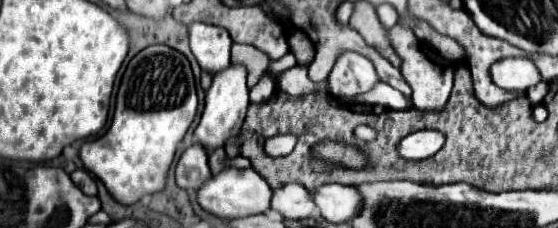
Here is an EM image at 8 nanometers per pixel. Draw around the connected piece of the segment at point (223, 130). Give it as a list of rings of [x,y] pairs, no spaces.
[[[229,65],[225,71],[213,77],[213,83],[205,95],[205,109],[199,125],[195,127],[195,139],[203,145],[205,151],[213,151],[215,147],[223,147],[231,135],[241,131],[249,107],[249,89],[247,89],[247,71],[241,65]]]

